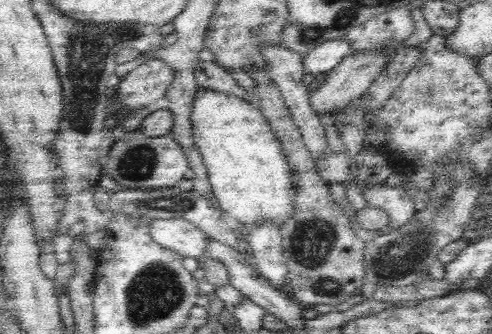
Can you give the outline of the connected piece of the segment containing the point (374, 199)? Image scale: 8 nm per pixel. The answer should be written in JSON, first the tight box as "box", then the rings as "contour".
{"box":[360,184,416,230],"contour":[[[377,184],[370,189],[360,188],[360,192],[367,207],[379,207],[387,213],[389,230],[399,229],[407,224],[416,211],[413,199],[401,187],[381,187]]]}

